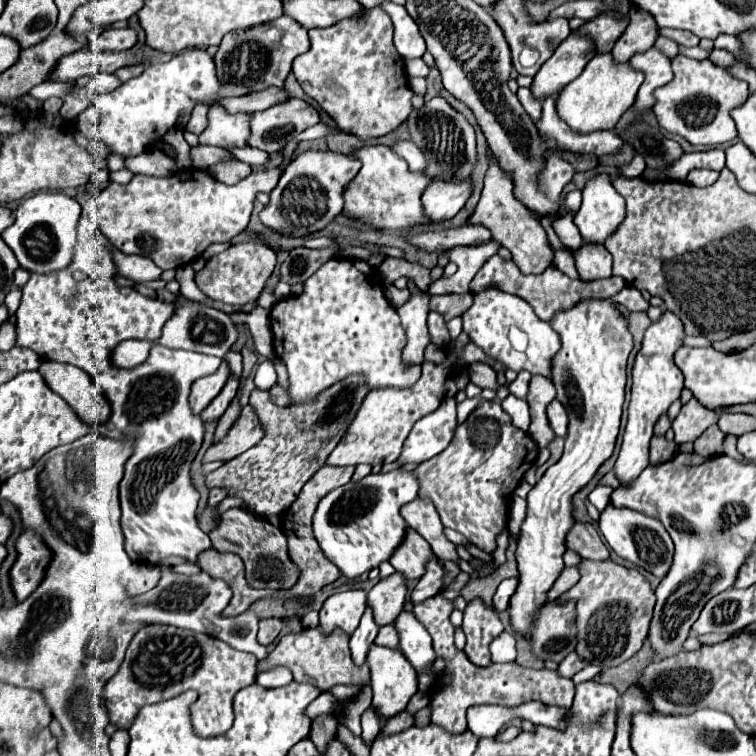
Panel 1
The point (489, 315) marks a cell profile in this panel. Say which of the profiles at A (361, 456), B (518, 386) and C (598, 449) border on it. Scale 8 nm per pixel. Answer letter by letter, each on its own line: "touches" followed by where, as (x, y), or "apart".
A: touches (488, 354)
B: touches (526, 371)
C: touches (558, 350)

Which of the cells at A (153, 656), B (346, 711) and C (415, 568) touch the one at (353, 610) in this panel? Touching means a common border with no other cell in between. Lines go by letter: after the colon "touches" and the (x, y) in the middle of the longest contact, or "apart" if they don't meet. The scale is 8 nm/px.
A: apart
B: apart
C: apart

